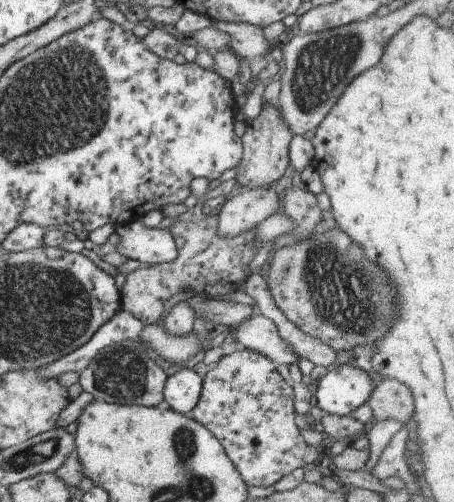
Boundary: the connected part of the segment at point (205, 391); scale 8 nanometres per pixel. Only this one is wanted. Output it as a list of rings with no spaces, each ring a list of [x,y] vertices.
[[[254,350],[235,351],[209,365],[197,402],[184,415],[204,426],[218,440],[234,469],[248,486],[273,486],[293,469],[320,459],[324,452],[324,448],[306,445],[301,430],[295,424],[296,413],[293,410],[293,389],[290,382],[283,380],[276,372],[269,357]]]

